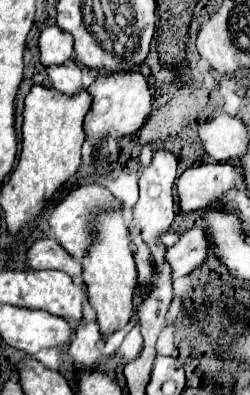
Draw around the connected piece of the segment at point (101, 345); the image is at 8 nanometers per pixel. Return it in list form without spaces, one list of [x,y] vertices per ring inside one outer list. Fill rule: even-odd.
[[[134,318],[124,330],[118,330],[118,332],[114,332],[108,338],[98,332],[98,324],[96,322],[76,330],[76,336],[70,342],[70,346],[68,346],[68,356],[72,358],[74,366],[92,368],[92,366],[100,364],[100,360],[114,356],[114,352],[122,344],[124,336],[130,332],[132,324],[134,324]]]

